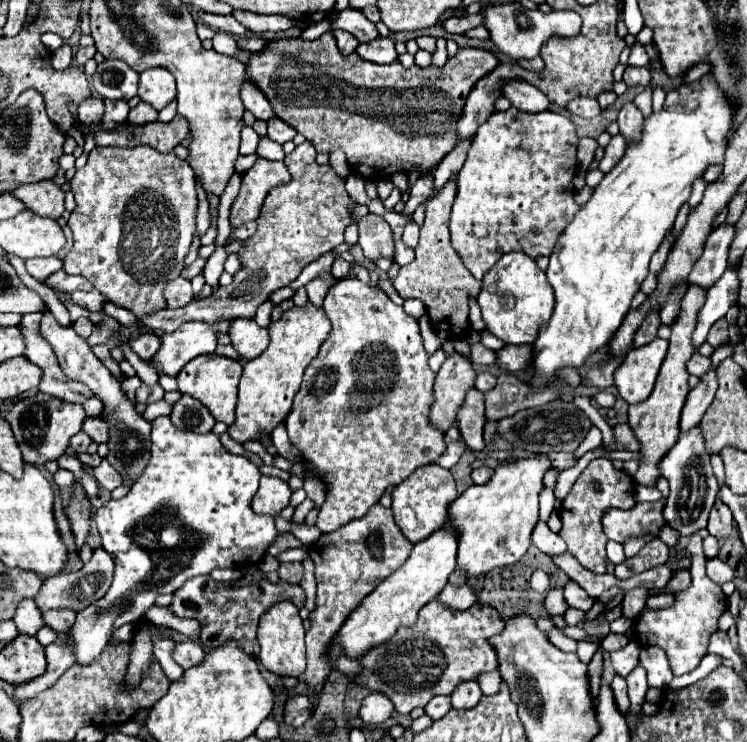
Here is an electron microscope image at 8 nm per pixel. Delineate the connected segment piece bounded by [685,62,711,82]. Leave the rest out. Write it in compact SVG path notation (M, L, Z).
M705 62L705 64L697 64L697 66L693 66L687 74L685 74L685 82L695 82L695 80L699 80L705 72L709 72L709 68L711 68L711 64L709 62Z

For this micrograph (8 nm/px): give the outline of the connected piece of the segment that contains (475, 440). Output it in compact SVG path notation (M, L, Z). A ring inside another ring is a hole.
M469 390L463 406L459 408L459 432L463 442L471 450L483 450L485 440L483 440L483 426L485 426L485 400L483 392L479 390Z

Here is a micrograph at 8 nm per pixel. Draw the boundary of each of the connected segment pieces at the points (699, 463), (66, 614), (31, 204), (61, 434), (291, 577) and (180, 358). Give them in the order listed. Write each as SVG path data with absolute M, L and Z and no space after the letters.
M695 426L687 432L681 432L675 446L659 462L659 468L671 486L671 494L665 502L665 512L663 512L669 526L675 528L679 534L693 534L701 528L707 528L707 518L709 518L709 512L717 498L719 484L711 470L711 462L709 462L707 450L705 450L705 440L703 440L701 428Z
M49 610L43 614L43 620L47 626L51 626L57 634L67 632L71 624L75 622L75 612L73 610Z
M43 180L35 184L23 184L13 192L25 206L41 216L57 218L65 210L65 192L53 180Z
M39 392L35 398L17 402L11 410L1 412L1 416L11 424L11 430L15 434L15 440L23 452L23 460L27 464L39 466L49 460L57 460L65 454L71 436L75 436L81 430L81 424L85 420L85 410L81 404L63 402L55 396Z
M287 562L287 564L281 564L279 566L277 574L285 582L299 584L301 582L301 576L303 576L303 566L301 566L301 562Z
M221 320L215 324L205 322L187 322L173 334L165 334L157 356L151 364L157 372L165 372L169 376L177 376L179 370L201 354L213 354L217 348L217 336L227 334L231 320Z

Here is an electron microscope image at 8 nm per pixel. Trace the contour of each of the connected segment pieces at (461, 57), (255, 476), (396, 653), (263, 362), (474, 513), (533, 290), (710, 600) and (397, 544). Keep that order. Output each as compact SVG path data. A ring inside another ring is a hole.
M331 32L317 40L271 38L267 44L269 46L265 46L265 50L259 50L249 58L247 76L249 80L255 80L259 90L267 96L267 100L271 100L275 116L313 142L317 152L333 152L341 148L353 170L367 180L391 178L397 172L411 172L415 166L419 166L421 174L433 170L435 164L455 148L457 120L473 84L499 64L493 52L479 48L459 48L457 56L447 60L443 68L411 66L405 70L399 62L383 66L369 64L367 60L355 56L355 52L343 56ZM275 44L285 44L285 50L277 50ZM311 98L321 98L321 102L311 106Z
M165 416L153 420L151 460L147 468L123 498L105 502L93 516L103 548L115 560L115 578L109 592L95 604L81 610L77 614L77 622L69 630L79 664L93 662L117 628L123 624L137 624L153 606L157 596L175 592L193 576L211 574L215 568L241 568L247 562L259 562L265 556L279 532L275 528L275 518L255 514L251 500L247 500L247 494L257 492L259 478L259 468L249 458L235 456L225 450L213 432L197 434L179 430Z
M437 598L419 610L415 628L399 628L391 644L367 652L361 664L361 672L353 676L353 682L377 690L395 704L395 712L409 714L413 708L423 708L437 694L451 694L457 684L465 680L477 680L481 672L497 670L497 652L489 638L503 632L505 620L489 604L473 604L467 610L451 610Z
M307 304L307 308L293 306L291 310L283 312L281 320L269 324L269 348L261 356L243 362L243 376L239 382L239 398L235 410L237 418L227 428L227 434L235 442L245 444L249 440L259 440L261 436L271 436L275 426L285 422L287 414L291 412L293 398L299 392L301 376L309 362L317 356L329 334L329 328L331 322L323 308L315 308L313 304Z
M535 454L529 458L517 458L515 462L501 462L487 484L467 488L455 504L449 506L449 520L459 530L459 552L457 552L457 568L465 570L467 576L487 574L493 568L503 568L515 564L531 544L531 532L539 520L539 494L545 488L543 476L551 470L551 460L545 454Z
M523 252L503 254L501 260L485 274L479 294L479 306L487 330L507 344L533 344L539 328L551 318L555 296L547 284L545 272Z
M703 551L699 556L692 556L691 577L693 584L687 590L675 594L675 602L669 608L653 610L645 608L641 618L635 618L633 634L641 646L659 646L665 650L671 668L679 668L679 674L687 674L695 670L701 658L707 654L709 636L717 632L717 620L727 610L727 598L715 582L711 582L706 574L707 558Z
M373 504L361 520L353 520L347 526L321 534L321 538L309 546L309 554L315 562L317 578L317 608L309 614L311 628L307 630L307 670L303 674L305 684L313 690L313 708L317 708L319 694L331 674L331 668L323 664L323 652L331 644L331 636L339 632L343 620L353 612L355 606L363 602L363 596L369 596L377 584L381 584L389 574L393 574L409 558L413 544L401 534L393 520L391 508Z

